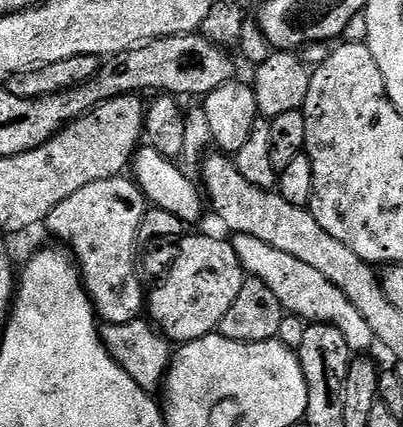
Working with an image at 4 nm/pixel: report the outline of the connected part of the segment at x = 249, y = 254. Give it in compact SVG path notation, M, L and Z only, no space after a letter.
M235 234L230 244L246 275L270 287L274 291L275 298L284 306L286 313L302 317L309 323L331 324L342 330L347 338L348 348L355 354L367 354L371 352L372 347L376 347L376 336L368 325L367 318L363 318L343 290L339 290L333 282L328 281L319 270L312 269L307 262L276 250L275 247L268 246L251 235Z

